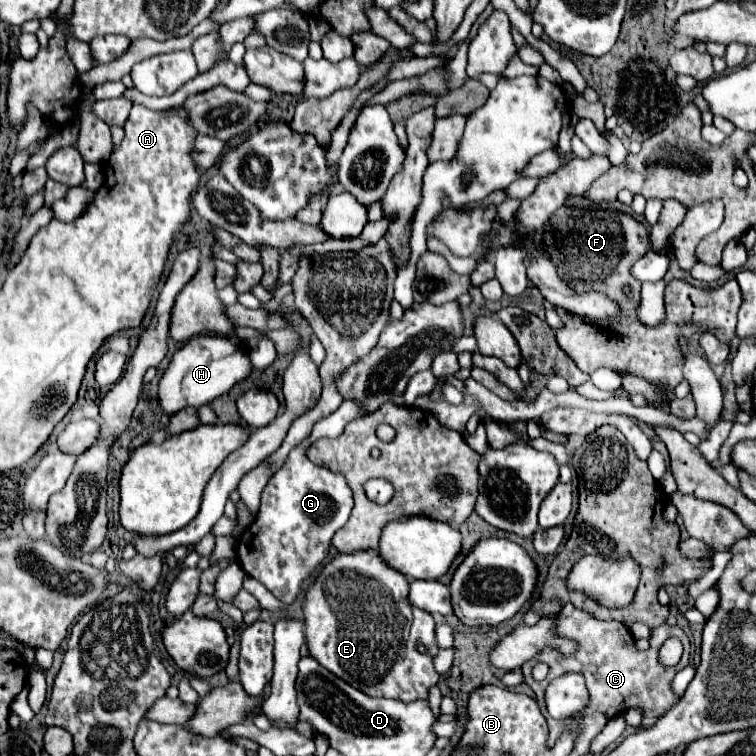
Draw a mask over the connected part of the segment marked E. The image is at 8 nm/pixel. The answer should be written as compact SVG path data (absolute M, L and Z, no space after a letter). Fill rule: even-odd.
M356 550L356 552L338 552L328 564L324 564L320 576L308 586L306 594L304 594L304 600L302 600L302 612L304 612L304 628L306 628L306 644L308 644L308 650L310 650L310 656L316 658L324 668L328 668L332 674L336 674L338 678L342 678L344 682L348 682L350 686L362 690L364 694L368 696L374 696L374 698L396 698L396 700L402 700L402 702L412 702L412 700L426 700L428 698L428 690L430 686L434 686L440 678L440 674L436 672L434 668L434 658L438 654L438 644L436 644L436 636L434 636L434 628L436 628L436 622L432 618L432 614L428 612L422 612L418 610L416 606L410 604L408 600L408 580L406 576L402 576L398 570L394 570L392 566L388 566L380 552L378 550ZM422 642L424 646L428 646L428 654L420 654L416 652L416 644Z

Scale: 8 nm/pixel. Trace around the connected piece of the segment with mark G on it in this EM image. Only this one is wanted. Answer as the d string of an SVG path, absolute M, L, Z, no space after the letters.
M342 402L340 408L312 428L312 434L294 446L282 468L268 480L262 492L262 504L254 522L238 538L238 562L244 572L260 580L280 602L290 604L298 596L302 582L310 578L326 560L330 540L340 530L354 506L352 490L342 472L330 472L308 460L308 448L322 436L338 436L348 422L360 418L358 404Z

